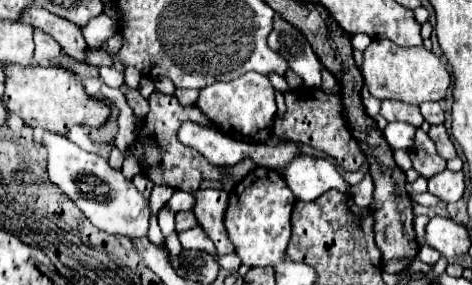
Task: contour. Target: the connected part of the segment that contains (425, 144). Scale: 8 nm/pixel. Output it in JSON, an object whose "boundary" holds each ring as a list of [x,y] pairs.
{"boundary":[[[417,128],[415,134],[415,144],[409,150],[409,156],[413,160],[413,168],[423,176],[435,176],[437,172],[445,170],[445,160],[437,154],[433,140],[429,138],[427,132]]]}

